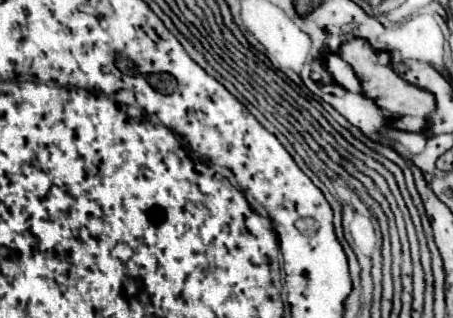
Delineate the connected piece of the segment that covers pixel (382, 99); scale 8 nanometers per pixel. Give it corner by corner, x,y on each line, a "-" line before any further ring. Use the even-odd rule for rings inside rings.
354,37
346,41
340,47
340,57
352,65
356,75
362,81
364,95
374,99
382,109
386,109
390,115
418,115
418,117
428,117
434,111
434,95
430,91
422,91
420,87
414,87
412,83
406,83
392,67
382,67
378,63
376,51
370,47
366,39

